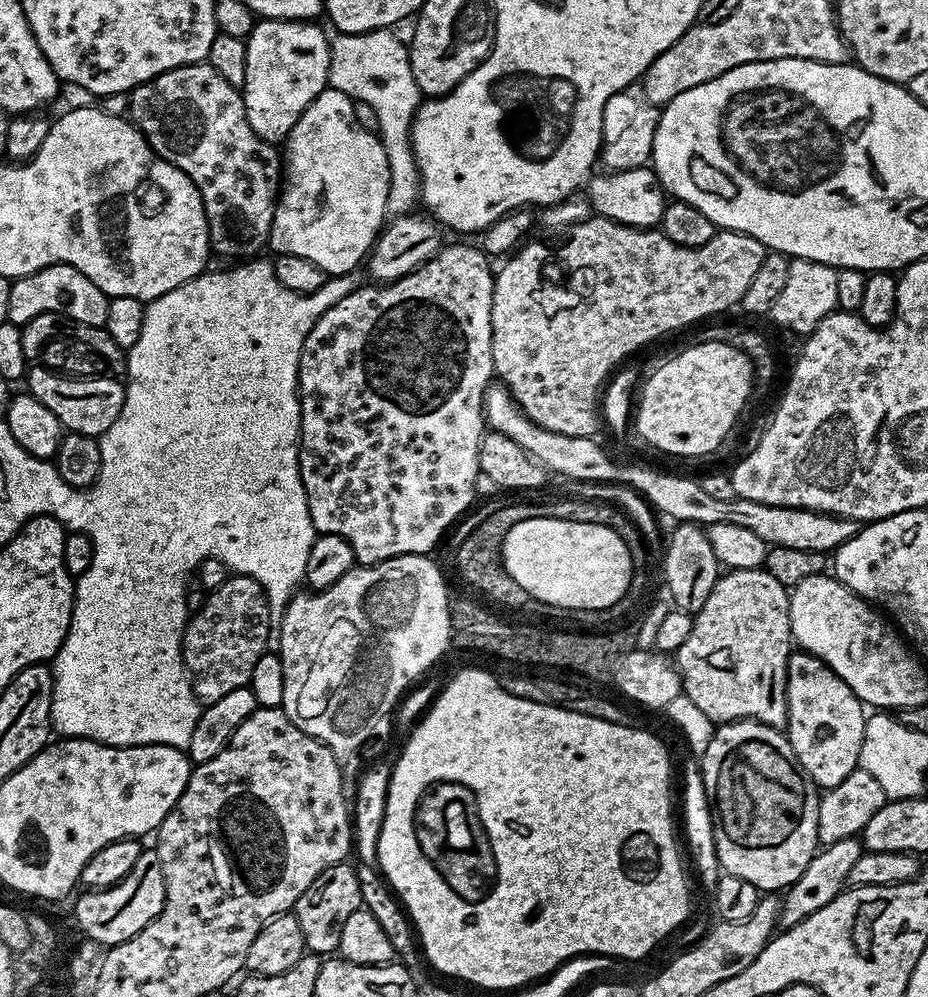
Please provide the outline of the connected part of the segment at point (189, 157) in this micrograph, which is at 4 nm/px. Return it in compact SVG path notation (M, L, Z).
M207 62L198 64L183 64L180 68L175 68L169 72L163 72L148 80L145 84L139 84L137 88L132 89L128 100L128 112L133 124L139 128L143 136L148 140L148 145L154 149L156 155L160 156L166 162L170 162L174 166L178 166L178 170L182 170L182 174L186 174L193 182L194 186L200 191L200 197L204 203L206 210L206 218L208 219L208 242L213 253L221 252L224 256L240 256L236 258L252 258L257 255L256 252L262 249L268 243L268 235L272 229L272 219L276 213L276 202L278 193L282 187L282 156L275 152L273 145L269 141L264 140L258 134L254 134L254 130L250 126L250 122L246 118L246 110L244 109L244 97L241 89L230 86L230 82L226 82L226 78L222 78L222 74L218 74L218 70L214 70L212 65Z

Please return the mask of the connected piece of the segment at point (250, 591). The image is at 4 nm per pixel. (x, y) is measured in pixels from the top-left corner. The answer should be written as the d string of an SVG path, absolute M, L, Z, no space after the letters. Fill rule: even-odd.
M239 574L225 580L221 588L211 589L201 608L191 613L182 637L184 666L194 681L197 697L201 701L211 702L230 694L230 690L251 685L254 666L258 658L266 654L267 648L264 647L268 644L268 616L270 617L270 605L264 587L258 580Z

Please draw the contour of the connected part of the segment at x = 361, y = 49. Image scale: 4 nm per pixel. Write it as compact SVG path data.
M377 30L374 32L342 32L331 37L330 70L328 71L327 87L346 94L351 100L366 102L378 114L380 127L378 139L384 147L388 163L388 190L396 194L399 188L419 189L420 171L416 165L416 156L412 153L412 120L422 103L422 93L418 82L414 82L414 70L410 70L408 57L409 45L404 44L395 36L392 30Z

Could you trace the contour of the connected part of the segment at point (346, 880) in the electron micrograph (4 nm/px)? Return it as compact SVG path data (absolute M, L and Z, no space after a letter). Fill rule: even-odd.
M345 862L322 870L322 874L318 874L318 878L314 878L310 886L306 886L302 898L298 898L294 911L298 926L302 926L304 946L309 953L335 953L340 946L342 925L348 921L350 914L354 914L354 910L362 906L358 874L356 868L350 865L351 863Z

